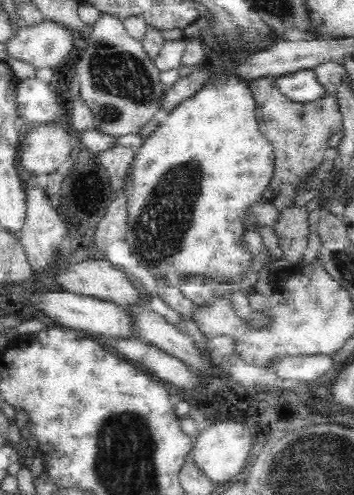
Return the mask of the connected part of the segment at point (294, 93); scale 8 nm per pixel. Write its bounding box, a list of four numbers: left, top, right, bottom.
[274,70,325,102]

